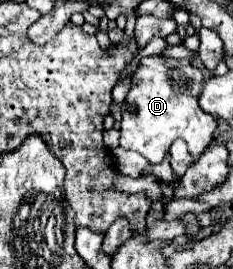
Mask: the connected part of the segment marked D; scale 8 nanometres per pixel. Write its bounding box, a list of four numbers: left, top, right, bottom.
[119,56,217,164]

